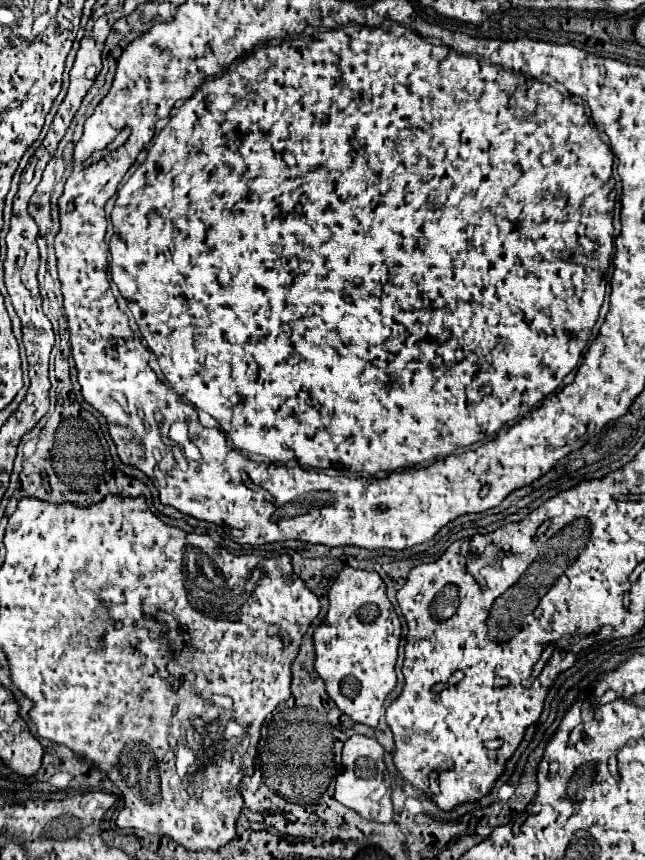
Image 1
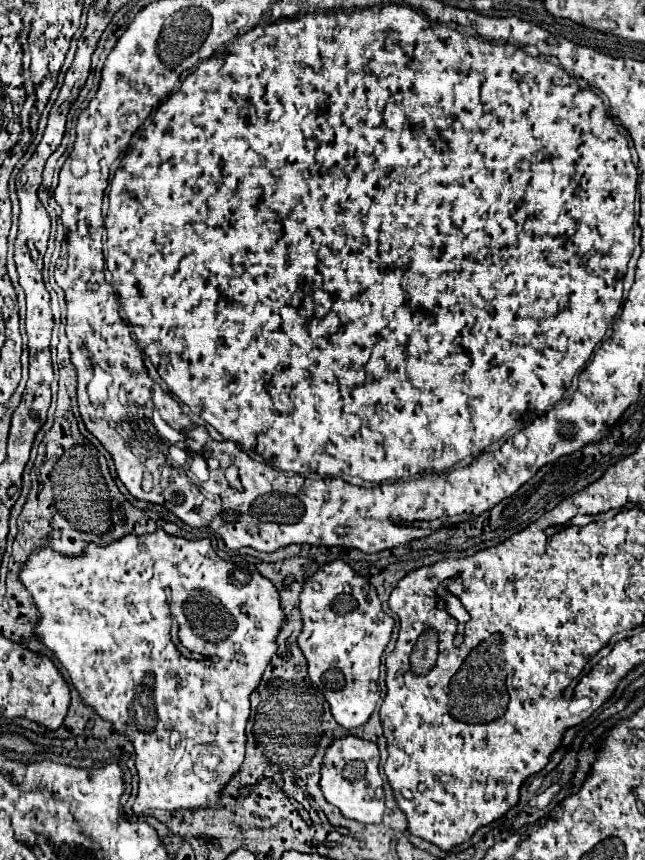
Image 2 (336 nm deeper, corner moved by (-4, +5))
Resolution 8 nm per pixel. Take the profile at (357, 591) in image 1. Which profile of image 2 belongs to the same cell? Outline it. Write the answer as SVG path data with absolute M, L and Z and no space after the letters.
M343 561L325 563L307 579L301 591L301 615L303 629L297 643L307 657L309 679L325 695L341 727L361 727L377 705L377 695L371 691L371 685L379 679L381 655L395 621L381 609L375 587Z

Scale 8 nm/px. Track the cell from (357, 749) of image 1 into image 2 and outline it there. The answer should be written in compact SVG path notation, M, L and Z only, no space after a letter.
M355 735L333 741L323 759L319 785L323 797L331 805L339 807L345 817L361 823L381 823L385 811L385 791L379 775L379 749L373 741L365 741Z

